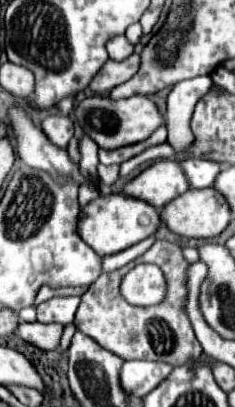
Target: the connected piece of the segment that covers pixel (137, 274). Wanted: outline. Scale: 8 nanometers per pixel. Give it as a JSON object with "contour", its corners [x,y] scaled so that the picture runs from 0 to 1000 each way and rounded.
{"contour":[[[587,651],[523,683],[511,717],[562,749],[681,749],[715,725],[715,695],[664,651]]]}

